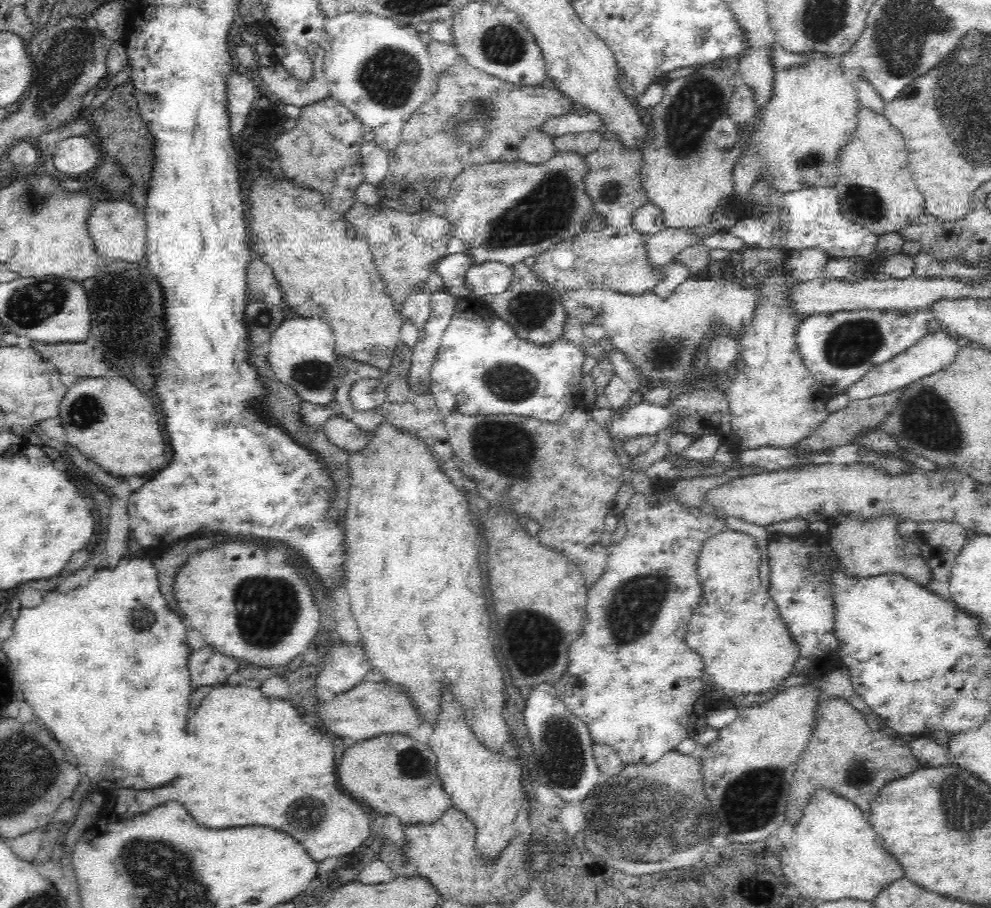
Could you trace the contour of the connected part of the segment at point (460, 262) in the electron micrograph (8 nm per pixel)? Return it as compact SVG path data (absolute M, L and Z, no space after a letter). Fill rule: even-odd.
M464 253L450 254L437 263L435 271L444 282L444 290L456 298L473 297L473 291L467 282L467 273L472 261Z

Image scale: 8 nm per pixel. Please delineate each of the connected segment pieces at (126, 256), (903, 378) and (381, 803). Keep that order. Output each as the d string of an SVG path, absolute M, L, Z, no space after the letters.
M116 200L116 202L94 202L92 216L88 218L88 232L94 239L97 254L103 262L124 260L136 262L144 256L144 242L146 242L146 223L142 210L130 200Z
M929 332L922 335L912 346L904 349L904 352L897 354L894 358L872 367L860 380L848 387L846 394L850 401L864 401L865 399L894 393L904 386L916 382L921 378L930 376L950 364L959 349L961 341L958 337L946 332Z
M386 733L370 740L358 740L346 748L338 764L338 784L350 796L366 796L364 802L376 812L396 814L404 825L425 825L440 818L451 800L442 788L436 770L436 755L426 743L400 733Z

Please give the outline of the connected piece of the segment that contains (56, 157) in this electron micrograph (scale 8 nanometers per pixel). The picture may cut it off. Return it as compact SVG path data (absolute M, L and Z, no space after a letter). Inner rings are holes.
M72 136L58 142L49 164L57 174L76 177L96 166L98 157L98 146L93 138Z

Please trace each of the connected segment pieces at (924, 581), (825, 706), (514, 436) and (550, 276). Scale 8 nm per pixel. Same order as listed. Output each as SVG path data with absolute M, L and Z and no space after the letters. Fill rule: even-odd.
M838 513L833 522L826 532L829 550L838 554L848 575L866 578L901 574L924 588L930 588L930 584L934 582L928 561L922 557L922 551L916 545L916 541L907 538L898 529L903 520L896 513L882 513L873 517L854 517L852 513Z
M844 697L818 698L815 704L815 723L808 745L800 753L794 769L788 796L786 816L796 822L803 812L812 788L828 788L862 808L868 814L872 801L880 790L894 780L904 779L922 766L909 743L885 735L885 728L872 731L863 719L863 713Z
M568 405L562 416L555 423L541 423L539 420L518 416L518 415L505 415L505 414L491 414L491 415L468 415L466 413L460 413L458 411L451 412L448 416L443 417L445 421L445 429L449 434L449 443L451 444L453 454L458 458L462 459L468 467L468 470L472 475L474 475L474 481L476 483L476 492L480 494L488 503L493 500L504 499L504 502L510 502L508 505L520 514L524 516L529 514L529 518L538 522L540 530L538 536L540 538L540 543L550 547L556 553L560 554L565 558L569 558L571 561L575 561L581 570L581 574L584 578L584 584L586 588L590 588L597 580L598 577L604 572L605 566L607 564L607 547L601 544L602 533L605 532L605 518L607 517L607 512L610 512L612 507L612 500L615 494L620 488L621 484L617 482L621 468L620 460L618 459L618 454L616 454L616 448L614 448L614 441L604 428L600 427L592 420L586 412L574 408L574 406Z
M630 226L620 230L596 228L596 231L584 227L575 235L551 244L545 252L536 257L530 271L534 277L555 286L558 290L601 288L614 290L620 294L640 296L644 292L652 292L664 274L663 269L660 271L650 269L646 261L642 235Z

